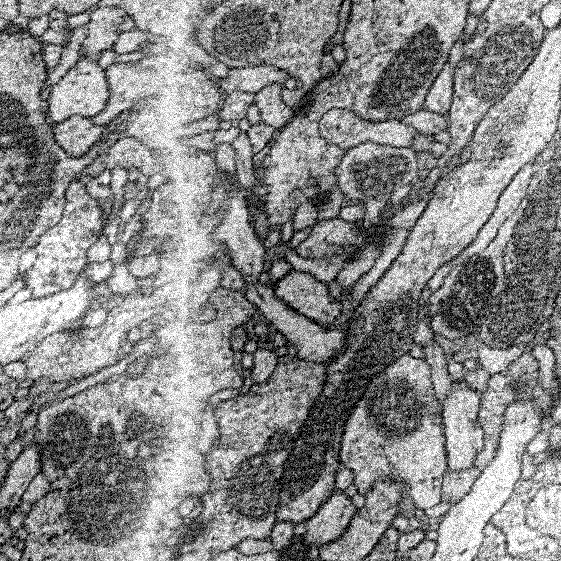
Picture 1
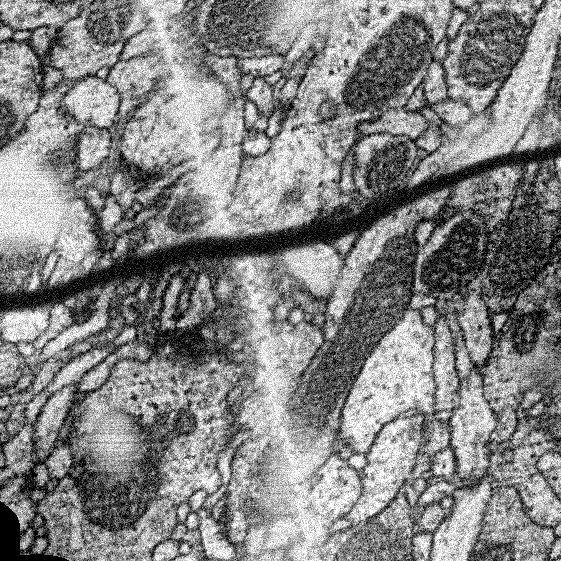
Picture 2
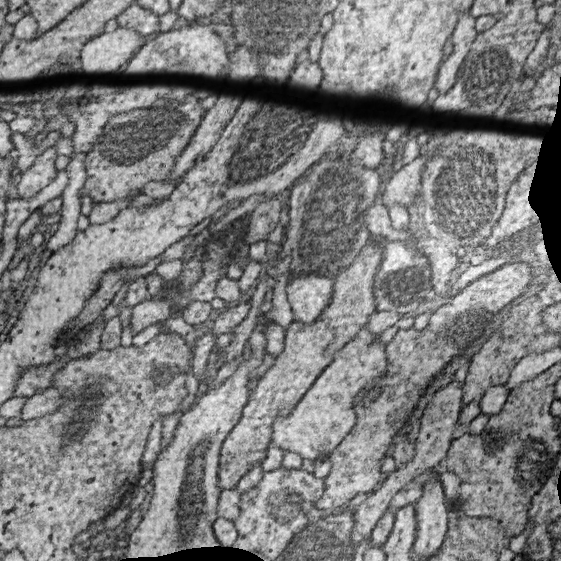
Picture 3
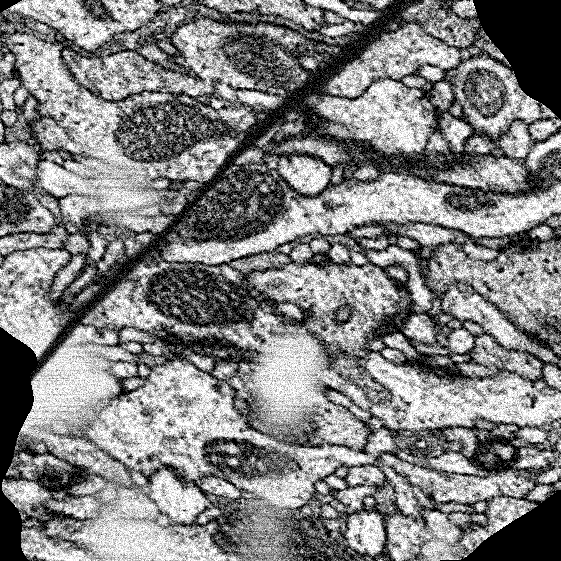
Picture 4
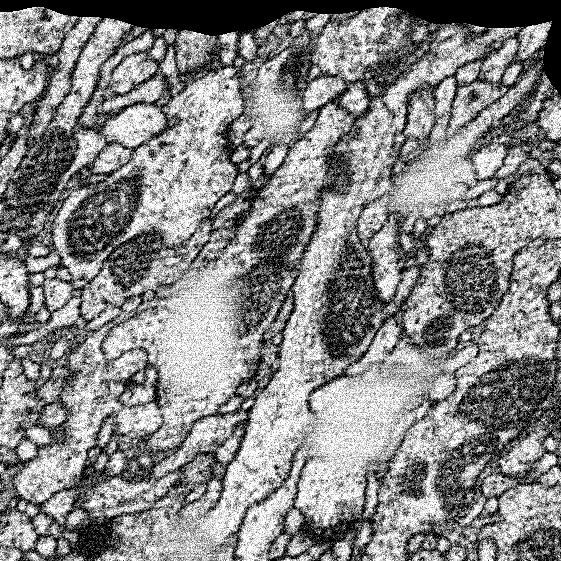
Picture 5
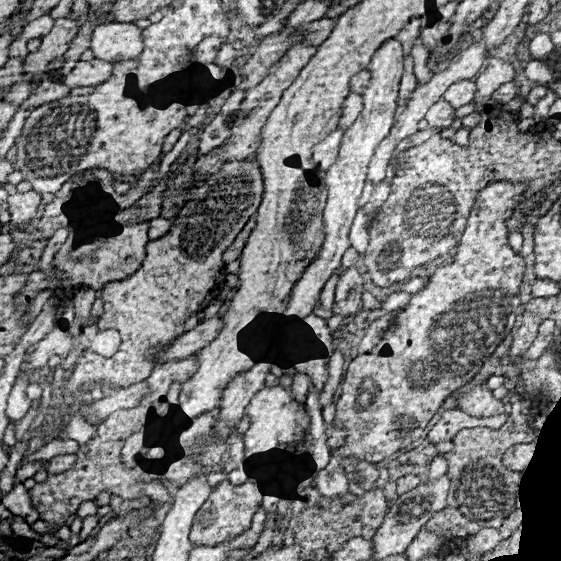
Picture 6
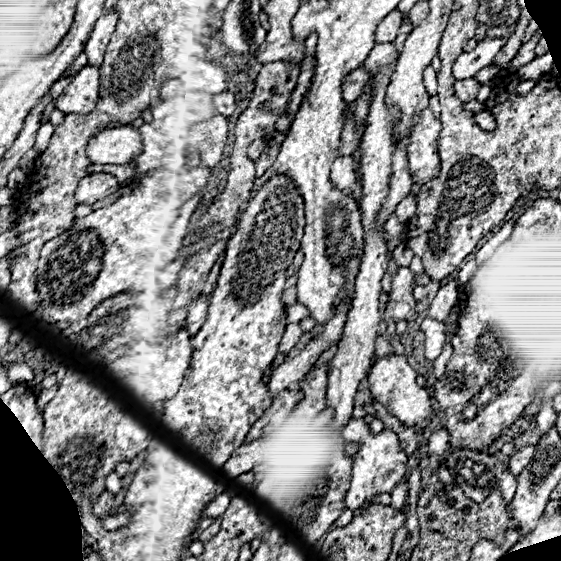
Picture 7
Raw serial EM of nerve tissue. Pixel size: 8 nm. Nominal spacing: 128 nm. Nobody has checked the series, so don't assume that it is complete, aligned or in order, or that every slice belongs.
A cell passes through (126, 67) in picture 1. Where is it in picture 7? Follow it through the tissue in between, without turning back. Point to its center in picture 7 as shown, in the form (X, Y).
(82, 97)

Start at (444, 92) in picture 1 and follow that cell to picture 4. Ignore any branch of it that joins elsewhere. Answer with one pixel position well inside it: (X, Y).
(75, 210)

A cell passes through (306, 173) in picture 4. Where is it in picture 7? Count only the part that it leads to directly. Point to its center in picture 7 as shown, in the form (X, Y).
(392, 380)

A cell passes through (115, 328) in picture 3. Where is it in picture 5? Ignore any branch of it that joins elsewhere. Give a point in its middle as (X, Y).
(118, 462)

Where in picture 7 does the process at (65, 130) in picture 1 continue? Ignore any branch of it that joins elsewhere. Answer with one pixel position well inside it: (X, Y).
(94, 188)

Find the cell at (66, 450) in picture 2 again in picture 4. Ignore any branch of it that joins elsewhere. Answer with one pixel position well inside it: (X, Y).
(462, 301)

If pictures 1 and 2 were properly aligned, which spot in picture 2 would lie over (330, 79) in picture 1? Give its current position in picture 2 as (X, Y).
(320, 62)

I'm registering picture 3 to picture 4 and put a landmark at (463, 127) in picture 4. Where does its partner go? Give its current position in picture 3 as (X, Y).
(270, 468)

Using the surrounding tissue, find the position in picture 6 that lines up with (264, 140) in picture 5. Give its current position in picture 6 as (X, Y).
(229, 63)

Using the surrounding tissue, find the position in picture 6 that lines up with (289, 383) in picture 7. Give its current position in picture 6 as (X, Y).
(217, 333)

